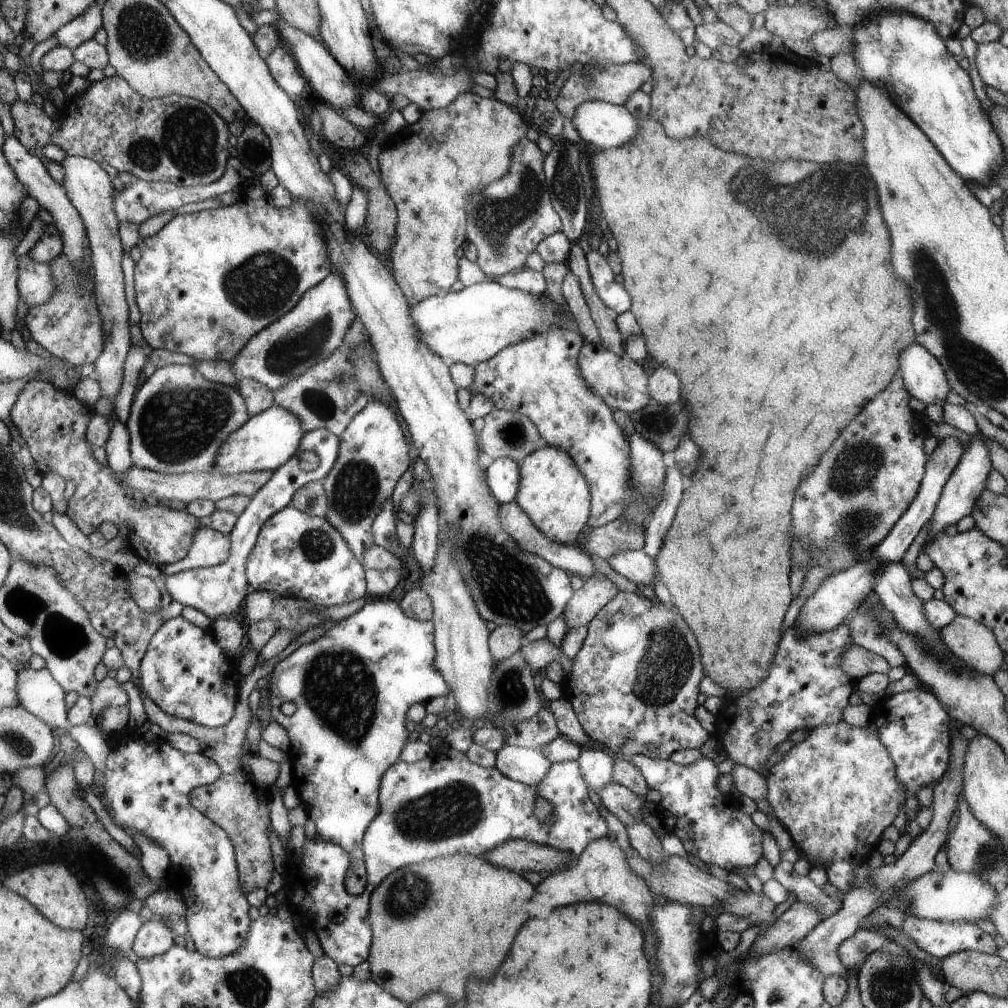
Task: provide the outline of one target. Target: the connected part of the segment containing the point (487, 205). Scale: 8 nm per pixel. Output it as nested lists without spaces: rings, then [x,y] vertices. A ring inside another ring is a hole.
[[[522,138],[512,150],[510,171],[466,200],[468,240],[477,248],[477,264],[487,276],[525,268],[526,257],[551,234],[561,230],[561,215],[552,205],[546,182],[546,160],[534,139]]]

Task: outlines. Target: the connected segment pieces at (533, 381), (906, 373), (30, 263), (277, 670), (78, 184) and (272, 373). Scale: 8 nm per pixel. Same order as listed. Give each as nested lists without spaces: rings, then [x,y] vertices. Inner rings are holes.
[[[550,326],[546,332],[507,346],[489,361],[473,366],[474,382],[468,390],[490,398],[496,409],[527,416],[548,446],[570,454],[592,489],[590,526],[598,528],[622,518],[636,494],[630,486],[629,437],[618,426],[613,409],[582,378],[578,358],[584,346],[579,332]]]
[[[918,342],[902,350],[899,371],[909,393],[926,406],[944,405],[952,391],[940,360]]]
[[[28,254],[18,257],[18,294],[29,306],[40,306],[54,294],[54,274],[48,262],[36,262]]]
[[[385,598],[370,599],[358,612],[347,616],[345,619],[338,621],[332,626],[332,629],[326,630],[325,634],[318,640],[312,643],[304,644],[293,651],[284,660],[280,660],[275,668],[270,672],[270,702],[271,702],[271,720],[278,722],[280,726],[286,729],[291,742],[291,750],[288,752],[288,757],[293,767],[293,779],[291,785],[296,788],[298,796],[301,800],[301,805],[305,809],[307,816],[314,820],[317,830],[317,836],[328,840],[328,842],[336,842],[345,848],[345,851],[350,855],[349,874],[346,874],[345,886],[351,895],[359,895],[364,892],[366,883],[368,882],[368,874],[366,866],[364,866],[364,854],[362,853],[362,845],[365,838],[366,829],[377,817],[378,810],[378,790],[381,788],[381,780],[385,772],[398,762],[398,756],[408,740],[408,732],[404,728],[406,722],[406,710],[408,706],[416,703],[427,703],[432,698],[438,696],[448,696],[452,688],[449,683],[440,675],[440,672],[433,666],[436,657],[436,650],[433,646],[433,625],[432,621],[420,621],[415,618],[410,618],[405,611],[401,610],[398,602]],[[286,702],[295,704],[297,711],[292,716],[286,716],[280,711],[280,706]]]
[[[67,155],[61,164],[64,166],[65,174],[64,190],[74,208],[79,212],[89,240],[90,261],[94,269],[94,296],[96,296],[96,306],[102,315],[102,326],[104,326],[106,337],[101,356],[92,362],[93,375],[102,390],[100,399],[108,399],[112,405],[112,414],[106,416],[112,422],[117,419],[116,412],[114,412],[114,400],[121,393],[122,382],[125,381],[124,360],[130,348],[128,304],[124,296],[124,276],[122,276],[122,266],[120,266],[120,260],[124,254],[122,254],[122,244],[118,236],[117,212],[114,210],[115,188],[101,163],[94,162],[94,159]]]
[[[338,272],[330,273],[304,294],[296,308],[249,339],[241,352],[232,358],[232,372],[238,382],[256,380],[270,390],[280,390],[290,380],[302,376],[318,362],[326,360],[334,350],[343,348],[342,340],[356,318],[344,278]]]

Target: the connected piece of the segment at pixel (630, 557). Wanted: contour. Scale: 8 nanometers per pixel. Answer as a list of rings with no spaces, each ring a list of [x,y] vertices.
[[[642,549],[612,556],[608,564],[615,572],[634,581],[636,585],[646,584],[652,587],[652,582],[656,580],[655,559],[650,558]]]

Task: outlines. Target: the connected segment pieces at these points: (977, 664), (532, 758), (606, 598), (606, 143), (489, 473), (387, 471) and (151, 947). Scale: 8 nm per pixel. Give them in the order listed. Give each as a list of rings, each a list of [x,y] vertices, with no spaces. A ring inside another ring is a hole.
[[[960,616],[940,630],[944,646],[979,674],[993,676],[1005,668],[1005,652],[1000,648],[994,633],[980,622]]]
[[[508,743],[496,751],[495,766],[508,778],[538,788],[538,784],[544,780],[552,763],[540,750]]]
[[[607,576],[588,578],[583,586],[574,592],[566,605],[564,622],[567,632],[586,626],[608,604],[620,590]]]
[[[602,100],[582,102],[571,122],[586,145],[600,150],[616,148],[640,134],[638,120],[624,105]]]
[[[508,457],[494,459],[485,473],[490,492],[500,504],[512,502],[517,498],[521,475],[520,464],[514,462],[514,459]]]
[[[370,400],[369,404],[353,418],[353,422],[350,422],[348,428],[339,437],[342,438],[342,443],[341,450],[338,452],[338,460],[333,470],[321,481],[328,499],[328,510],[324,518],[341,531],[342,538],[349,543],[350,550],[353,550],[358,562],[362,563],[362,556],[374,544],[372,522],[380,514],[382,504],[390,500],[396,482],[410,468],[412,456],[416,456],[416,450],[412,450],[410,442],[406,440],[406,432],[400,424],[397,409],[392,410],[378,401]]]
[[[152,918],[146,921],[134,940],[133,959],[146,960],[166,954],[166,951],[175,945],[175,936],[175,932],[160,919]]]

